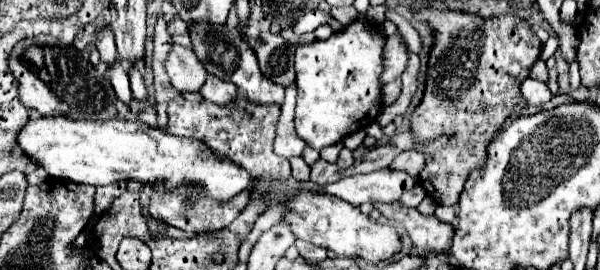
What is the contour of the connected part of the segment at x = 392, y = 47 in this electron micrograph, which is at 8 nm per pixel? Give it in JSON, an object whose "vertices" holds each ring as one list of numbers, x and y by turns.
{"vertices":[[400,32,388,36,384,50,386,50,386,60,384,60,386,64,384,64,382,84,400,78,408,66,408,46,406,46,406,40,402,38]]}

